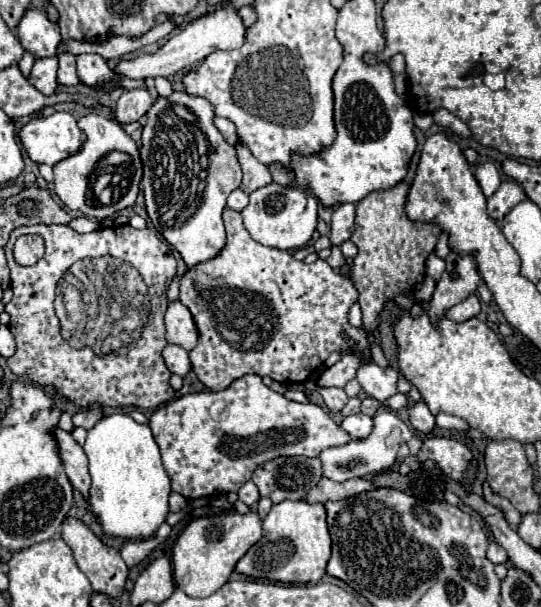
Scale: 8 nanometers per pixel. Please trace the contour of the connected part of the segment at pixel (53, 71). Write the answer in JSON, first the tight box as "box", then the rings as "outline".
{"box":[30,57,58,95],"outline":[[[48,57],[40,59],[34,63],[32,73],[30,73],[30,83],[44,95],[52,95],[58,87],[58,57]]]}

